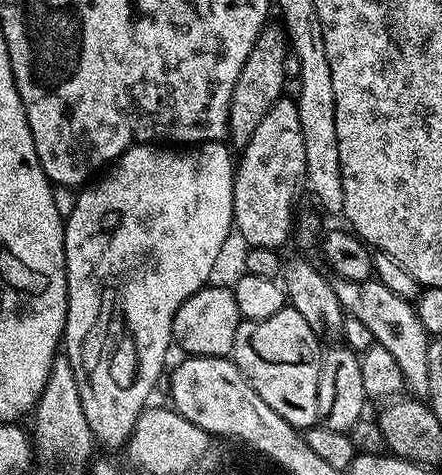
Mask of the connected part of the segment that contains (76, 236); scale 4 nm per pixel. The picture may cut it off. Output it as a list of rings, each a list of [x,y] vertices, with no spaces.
[[[204,141],[201,145],[188,147],[162,147],[157,143],[136,144],[128,149],[124,155],[118,157],[104,176],[97,179],[102,179],[102,181],[94,180],[92,184],[82,188],[77,193],[75,211],[71,211],[71,215],[64,218],[65,274],[67,275],[69,306],[67,307],[67,323],[63,338],[63,353],[75,371],[75,379],[79,383],[79,397],[83,399],[83,413],[87,415],[87,423],[91,423],[93,439],[98,446],[106,445],[109,449],[117,449],[120,445],[122,448],[128,442],[134,427],[137,426],[137,420],[141,418],[142,413],[150,404],[149,396],[152,395],[153,388],[156,387],[157,380],[161,377],[161,372],[163,372],[162,377],[166,372],[165,356],[169,353],[169,345],[171,349],[174,344],[173,320],[175,319],[175,311],[179,311],[179,307],[183,307],[183,303],[187,303],[187,299],[191,295],[195,295],[195,291],[210,284],[212,277],[209,276],[212,275],[213,268],[216,267],[217,260],[221,257],[221,248],[224,247],[225,240],[229,237],[229,229],[231,233],[234,228],[234,172],[235,157],[225,141]]]

